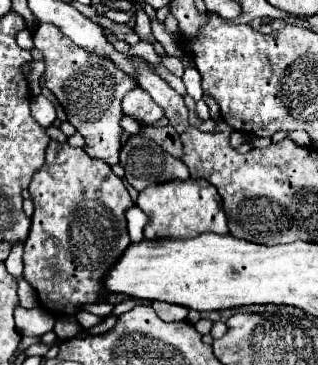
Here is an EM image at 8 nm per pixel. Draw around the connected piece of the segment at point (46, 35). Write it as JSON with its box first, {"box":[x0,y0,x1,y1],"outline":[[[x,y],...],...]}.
{"box":[32,22,138,166],"outline":[[[40,22],[38,28],[34,28],[32,38],[34,48],[42,54],[42,60],[46,64],[44,84],[62,104],[68,122],[84,136],[84,150],[94,158],[102,158],[110,166],[118,164],[122,148],[120,120],[124,118],[120,104],[122,98],[138,86],[134,78],[118,70],[118,66],[114,66],[110,58],[98,58],[98,54],[90,54],[88,50],[74,46],[74,42],[70,42],[70,38],[62,34],[62,30],[46,22]]]}

